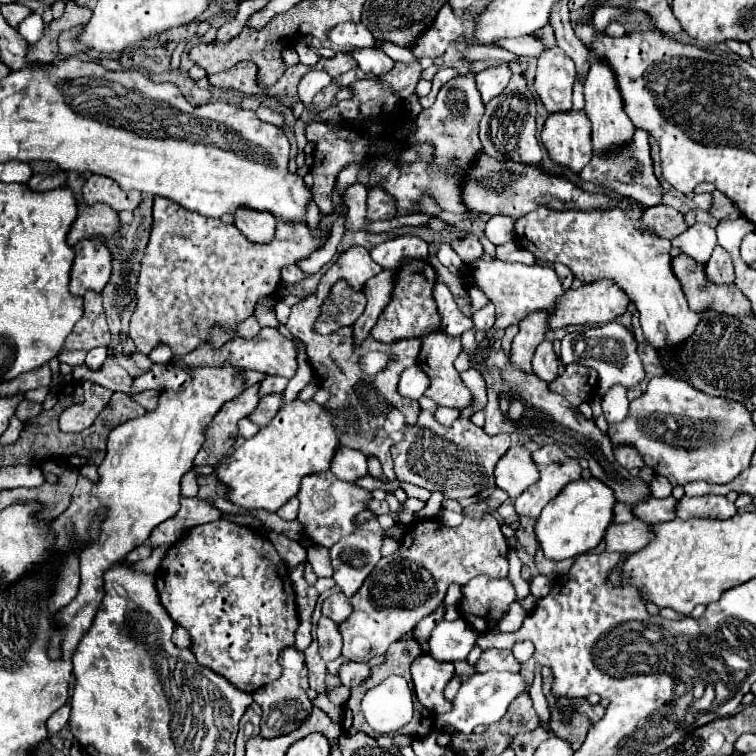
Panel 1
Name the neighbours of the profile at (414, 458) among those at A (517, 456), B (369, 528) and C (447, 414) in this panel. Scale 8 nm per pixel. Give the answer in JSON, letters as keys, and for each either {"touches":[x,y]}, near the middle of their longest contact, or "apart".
{"A":{"touches":[496,465]},"B":"apart","C":{"touches":[444,424]}}

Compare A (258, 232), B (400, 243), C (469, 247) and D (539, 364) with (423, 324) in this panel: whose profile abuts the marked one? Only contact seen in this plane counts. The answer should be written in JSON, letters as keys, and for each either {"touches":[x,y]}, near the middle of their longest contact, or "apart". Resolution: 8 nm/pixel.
{"A":"apart","B":{"touches":[410,260]},"C":"apart","D":"apart"}

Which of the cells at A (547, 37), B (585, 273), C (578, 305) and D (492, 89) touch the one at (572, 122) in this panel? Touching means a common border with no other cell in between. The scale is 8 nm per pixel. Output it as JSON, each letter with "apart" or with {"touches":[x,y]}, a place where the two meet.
{"A":"apart","B":"apart","C":"apart","D":"apart"}

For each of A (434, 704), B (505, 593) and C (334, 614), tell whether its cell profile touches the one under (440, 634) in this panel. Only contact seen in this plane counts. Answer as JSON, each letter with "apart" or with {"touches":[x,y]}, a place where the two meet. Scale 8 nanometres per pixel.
{"A":{"touches":[439,660]},"B":{"touches":[470,625]},"C":"apart"}

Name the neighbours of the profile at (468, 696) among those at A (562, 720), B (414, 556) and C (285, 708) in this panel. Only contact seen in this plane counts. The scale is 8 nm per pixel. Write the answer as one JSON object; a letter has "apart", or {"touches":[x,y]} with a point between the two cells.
{"A":"apart","B":"apart","C":"apart"}

